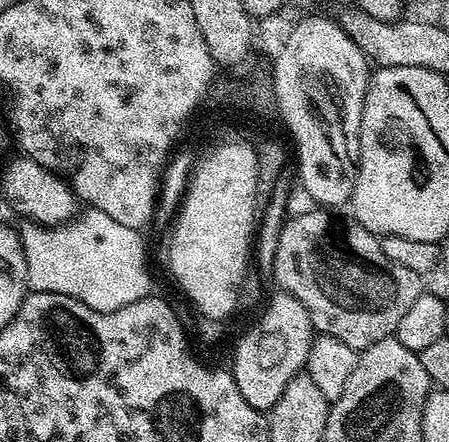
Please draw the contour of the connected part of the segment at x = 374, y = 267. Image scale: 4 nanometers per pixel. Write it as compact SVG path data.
M316 210L286 221L277 243L273 280L305 306L318 335L341 338L345 346L362 350L395 335L397 322L424 291L425 284L413 270L385 258L375 233L353 218L342 220L335 215L339 214Z

